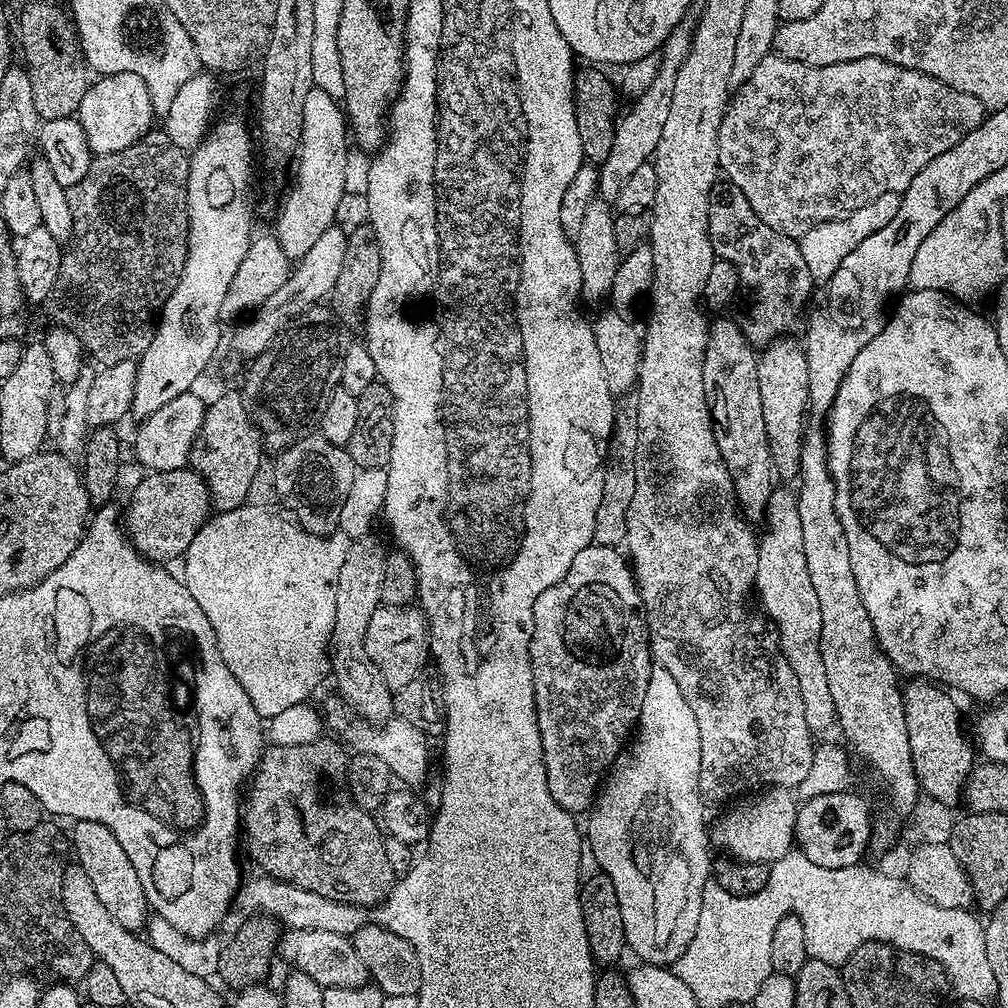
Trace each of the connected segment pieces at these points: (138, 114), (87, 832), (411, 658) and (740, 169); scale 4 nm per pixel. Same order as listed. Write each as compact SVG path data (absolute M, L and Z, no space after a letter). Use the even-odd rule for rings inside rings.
M118 74L117 76L100 76L89 87L86 98L82 98L82 106L78 113L80 125L88 138L88 145L93 157L114 154L118 150L126 150L144 139L153 131L152 116L154 105L150 90L138 74Z
M78 820L71 827L70 848L71 851L72 848L76 851L75 863L80 864L82 870L86 870L102 906L106 906L106 914L110 914L114 922L122 922L126 930L143 933L150 919L146 890L142 890L142 882L138 882L138 873L134 871L130 857L127 856L126 850L122 850L118 838L114 838L114 834L110 834L110 830L102 826L102 822Z
M389 604L376 608L370 617L370 626L366 626L366 654L370 654L370 662L378 666L390 689L406 686L406 682L421 675L425 671L424 663L430 660L428 619L423 611L416 606L399 608Z
M770 54L766 58L762 58L762 62L758 62L754 74L750 74L750 78L746 78L746 82L735 89L728 109L724 112L722 126L718 134L720 168L726 179L734 186L738 186L738 190L742 190L742 194L746 194L750 206L754 206L754 214L758 214L758 218L762 218L762 222L766 222L766 226L774 226L774 230L778 230L782 234L799 238L810 230L814 230L814 226L818 226L822 222L841 220L849 212L874 202L874 198L882 198L882 194L904 193L910 186L910 182L914 182L914 174L918 174L918 170L922 170L922 166L926 166L926 162L938 158L938 154L946 154L946 150L950 150L950 146L958 146L958 142L962 142L962 138L966 138L966 134L970 134L970 130L974 130L984 121L985 115L986 109L983 102L974 98L974 94L966 94L930 74L910 70L906 66L894 62L886 62L882 58L871 56L850 62L838 62L830 66L814 66L791 60L779 54Z

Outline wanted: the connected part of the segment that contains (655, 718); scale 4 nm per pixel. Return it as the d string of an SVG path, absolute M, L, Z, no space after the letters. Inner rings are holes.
M653 667L646 698L642 698L638 731L612 764L590 809L588 828L586 824L586 838L594 849L597 869L608 876L610 882L614 882L614 890L618 890L624 943L636 951L637 961L646 964L675 965L686 946L690 946L694 930L698 930L702 890L710 880L710 828L707 823L704 825L706 801L700 797L698 786L701 770L702 738L698 738L698 718L694 718L690 702L682 698L682 690L678 690L678 682L674 682L670 670Z

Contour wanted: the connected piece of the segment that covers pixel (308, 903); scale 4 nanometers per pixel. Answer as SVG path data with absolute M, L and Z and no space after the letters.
M256 874L253 880L245 879L238 893L238 908L244 914L259 914L271 917L292 930L330 930L330 934L353 936L366 922L365 909L356 904L339 904L330 898L322 898L322 894L307 892L295 888L284 880L273 880L267 874Z

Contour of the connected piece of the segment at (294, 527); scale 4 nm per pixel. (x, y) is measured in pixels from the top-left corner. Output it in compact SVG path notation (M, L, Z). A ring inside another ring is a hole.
M255 502L213 515L194 534L194 542L190 542L182 557L184 585L194 594L194 602L198 602L202 614L210 618L226 666L242 682L262 718L271 718L295 704L305 703L324 676L326 680L329 675L338 574L342 562L346 562L350 543L345 532L337 530L331 536L315 536L284 516L259 508Z

